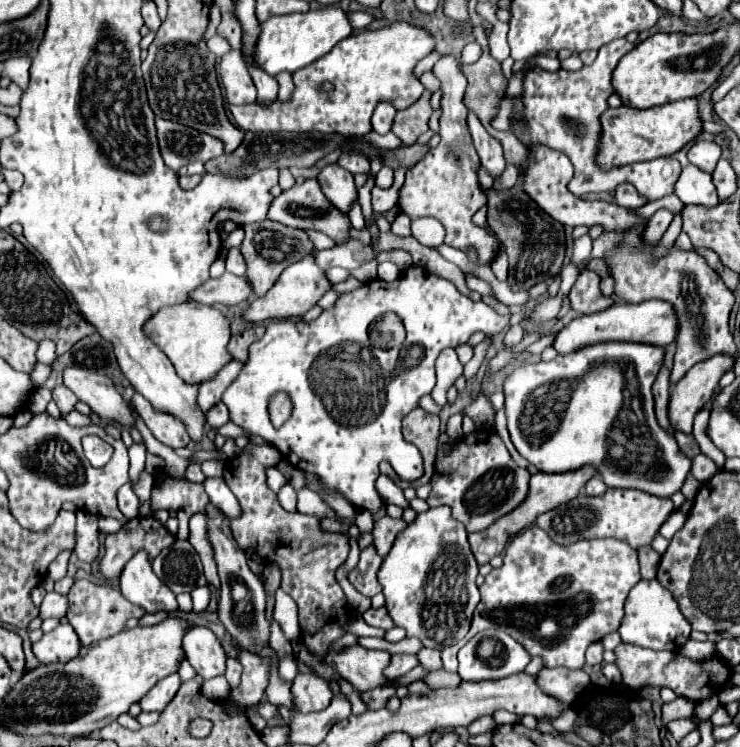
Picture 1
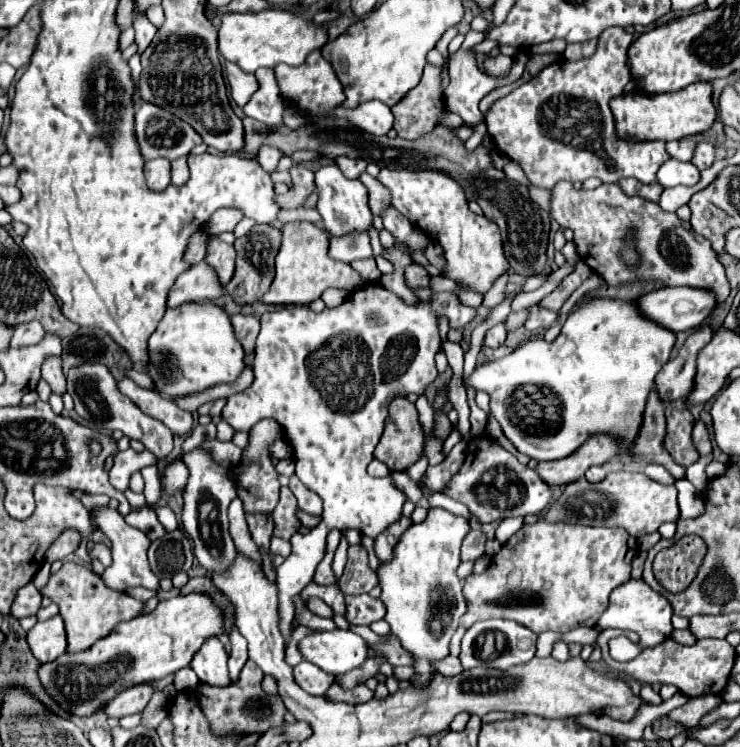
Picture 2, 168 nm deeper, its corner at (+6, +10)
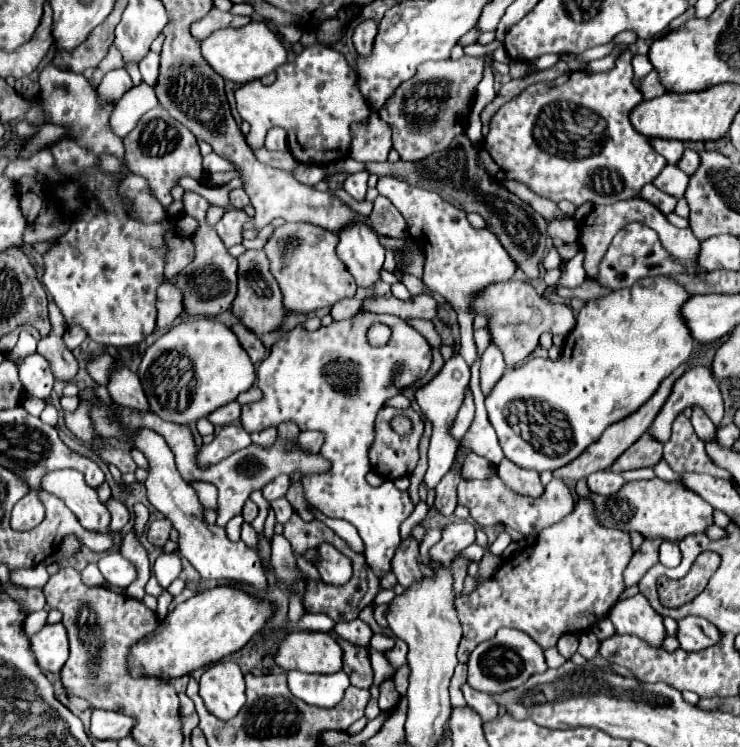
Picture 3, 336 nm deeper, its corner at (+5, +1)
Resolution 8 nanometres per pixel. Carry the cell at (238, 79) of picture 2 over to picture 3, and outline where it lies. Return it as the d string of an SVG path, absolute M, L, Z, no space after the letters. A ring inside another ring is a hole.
M304 31L300 43L304 45L304 51L294 61L280 67L272 85L252 81L236 89L236 109L252 127L246 143L254 151L264 147L266 131L278 125L286 129L288 147L300 163L324 165L348 155L350 125L362 121L370 109L356 87L352 67L338 51L318 45L314 31Z

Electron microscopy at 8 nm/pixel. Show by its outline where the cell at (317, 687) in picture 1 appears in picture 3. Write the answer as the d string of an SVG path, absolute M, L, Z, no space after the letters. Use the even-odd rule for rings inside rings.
M296 669L288 671L288 689L292 695L316 707L332 707L340 703L348 685L350 681L344 671L332 675L314 675Z

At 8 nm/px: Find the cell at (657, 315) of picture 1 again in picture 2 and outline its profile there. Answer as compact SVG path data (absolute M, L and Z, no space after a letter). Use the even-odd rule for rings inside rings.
M667 286L657 292L649 292L639 298L639 310L647 314L647 318L655 320L657 324L673 330L673 332L685 332L699 328L717 308L717 298L711 290L705 288L691 288L691 286Z

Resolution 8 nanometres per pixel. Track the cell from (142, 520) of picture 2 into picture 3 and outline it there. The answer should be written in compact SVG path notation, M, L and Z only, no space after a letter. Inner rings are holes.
M156 519L148 525L146 537L154 547L164 547L166 539L170 537L170 531L172 531L172 521L170 519Z

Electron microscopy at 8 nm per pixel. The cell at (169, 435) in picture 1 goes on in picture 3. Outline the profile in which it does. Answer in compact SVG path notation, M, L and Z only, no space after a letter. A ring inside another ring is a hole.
M120 367L110 377L108 395L110 395L110 399L116 405L122 405L126 409L142 411L142 413L148 413L150 411L150 405L148 405L148 399L144 395L144 391L142 391L142 385L140 385L138 375L132 373L132 371L128 371L126 367Z

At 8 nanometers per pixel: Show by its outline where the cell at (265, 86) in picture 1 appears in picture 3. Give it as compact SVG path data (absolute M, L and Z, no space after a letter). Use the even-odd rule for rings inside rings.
M272 127L266 135L266 149L270 151L286 151L288 143L286 143L286 131L282 127Z

